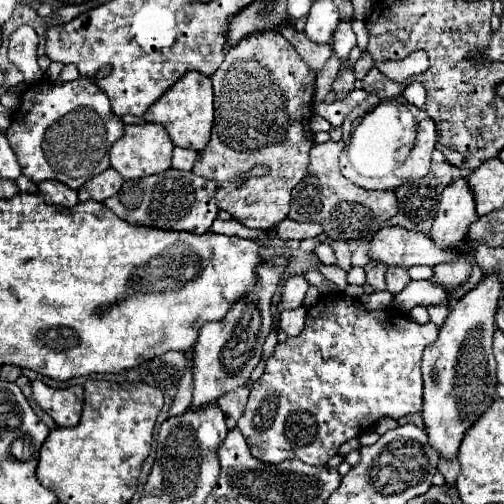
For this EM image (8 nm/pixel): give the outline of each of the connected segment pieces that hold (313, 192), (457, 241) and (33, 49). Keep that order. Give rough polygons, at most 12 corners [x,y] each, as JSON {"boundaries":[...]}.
{"boundaries":[[[345,144],[311,148],[289,218],[335,242],[371,242],[397,214],[393,192],[339,168]],[[469,180],[441,192],[431,228],[437,246],[457,248],[477,220]],[[19,26],[9,40],[9,62],[25,84],[43,78],[37,66],[39,36]]]}

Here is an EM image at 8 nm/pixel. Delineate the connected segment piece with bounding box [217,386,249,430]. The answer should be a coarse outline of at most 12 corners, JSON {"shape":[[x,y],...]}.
{"shape":[[237,388],[217,402],[229,430],[247,406],[249,388]]}

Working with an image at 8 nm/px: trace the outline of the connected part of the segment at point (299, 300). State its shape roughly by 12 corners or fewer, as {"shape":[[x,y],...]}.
{"shape":[[293,276],[285,284],[277,312],[299,308],[309,282]]}

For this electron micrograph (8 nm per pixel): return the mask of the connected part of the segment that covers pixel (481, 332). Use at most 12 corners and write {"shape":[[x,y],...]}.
{"shape":[[501,278],[451,304],[425,348],[423,424],[453,460],[497,398]]}

